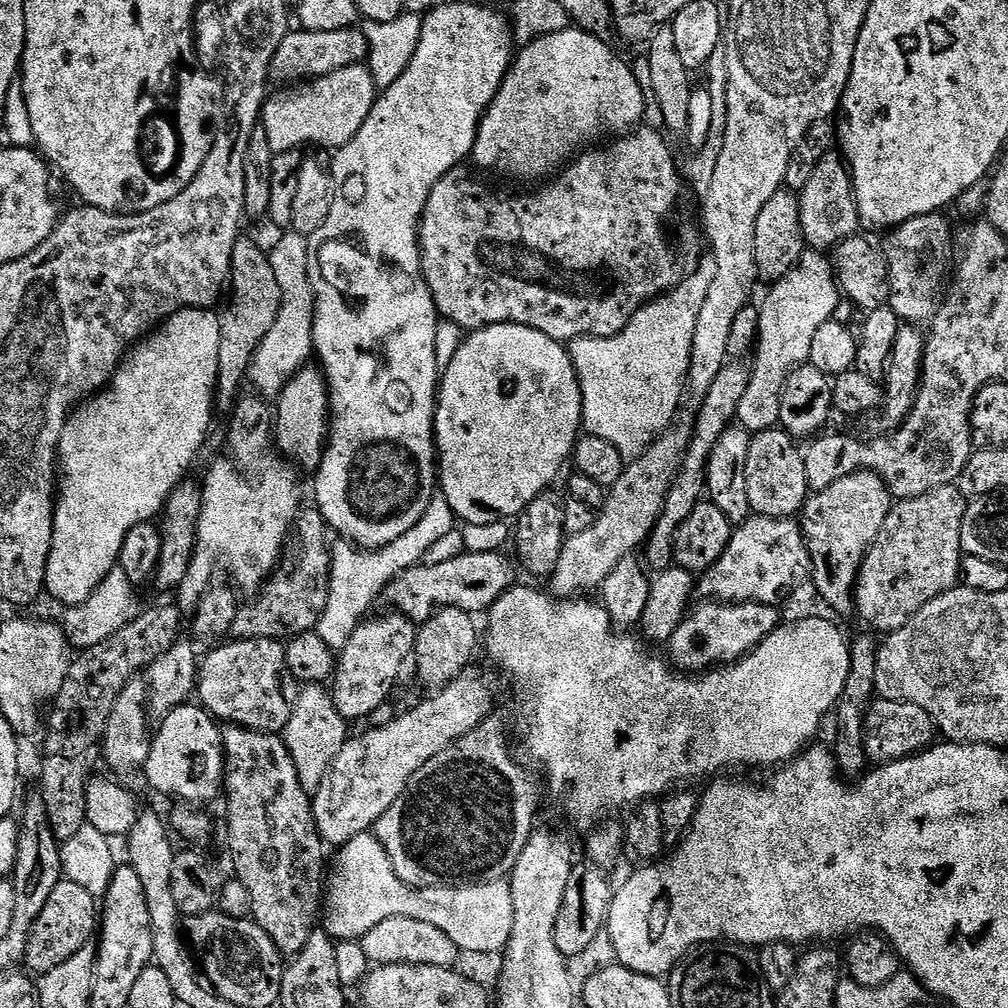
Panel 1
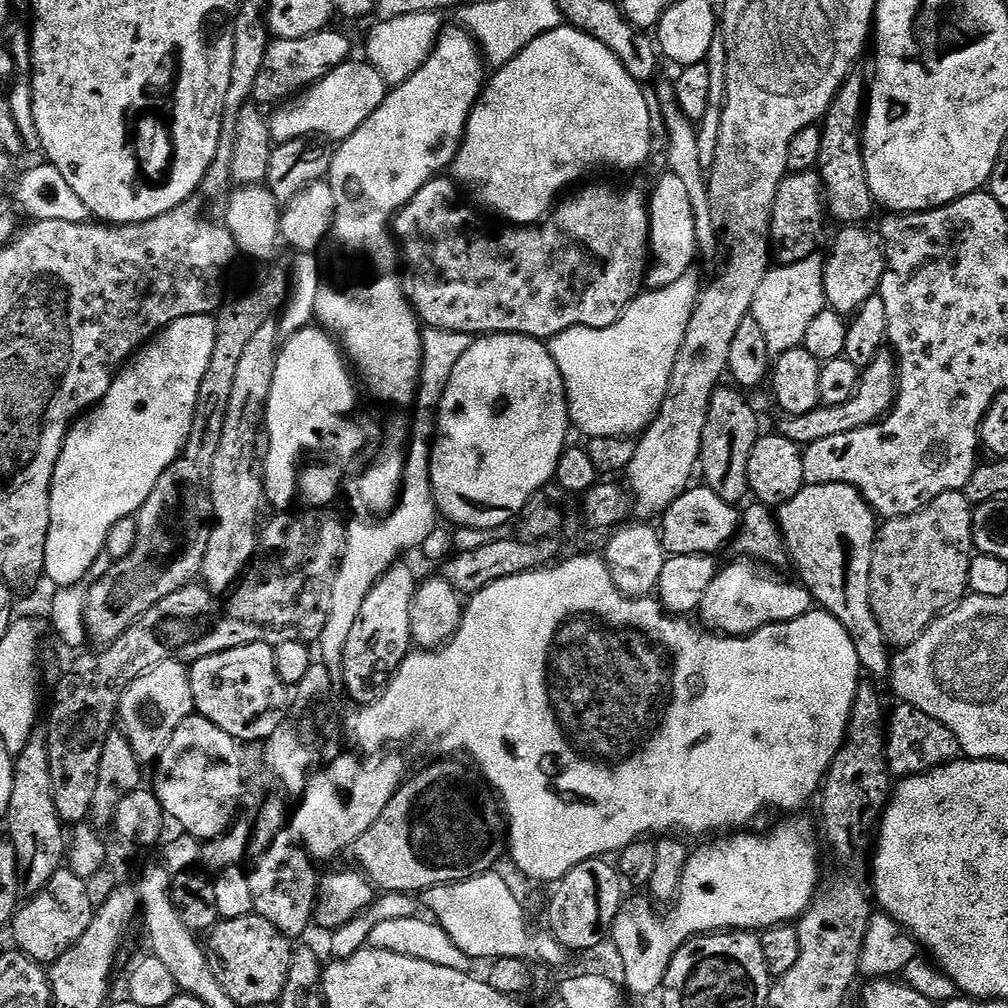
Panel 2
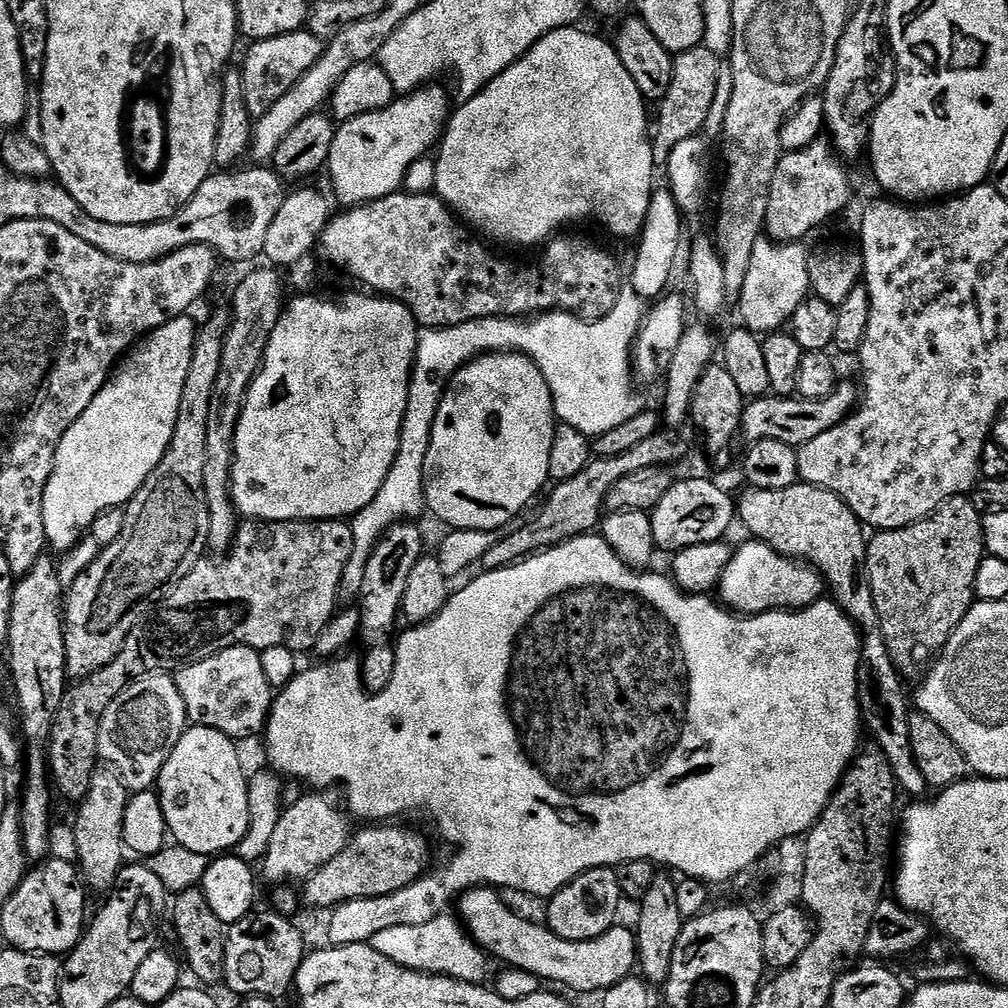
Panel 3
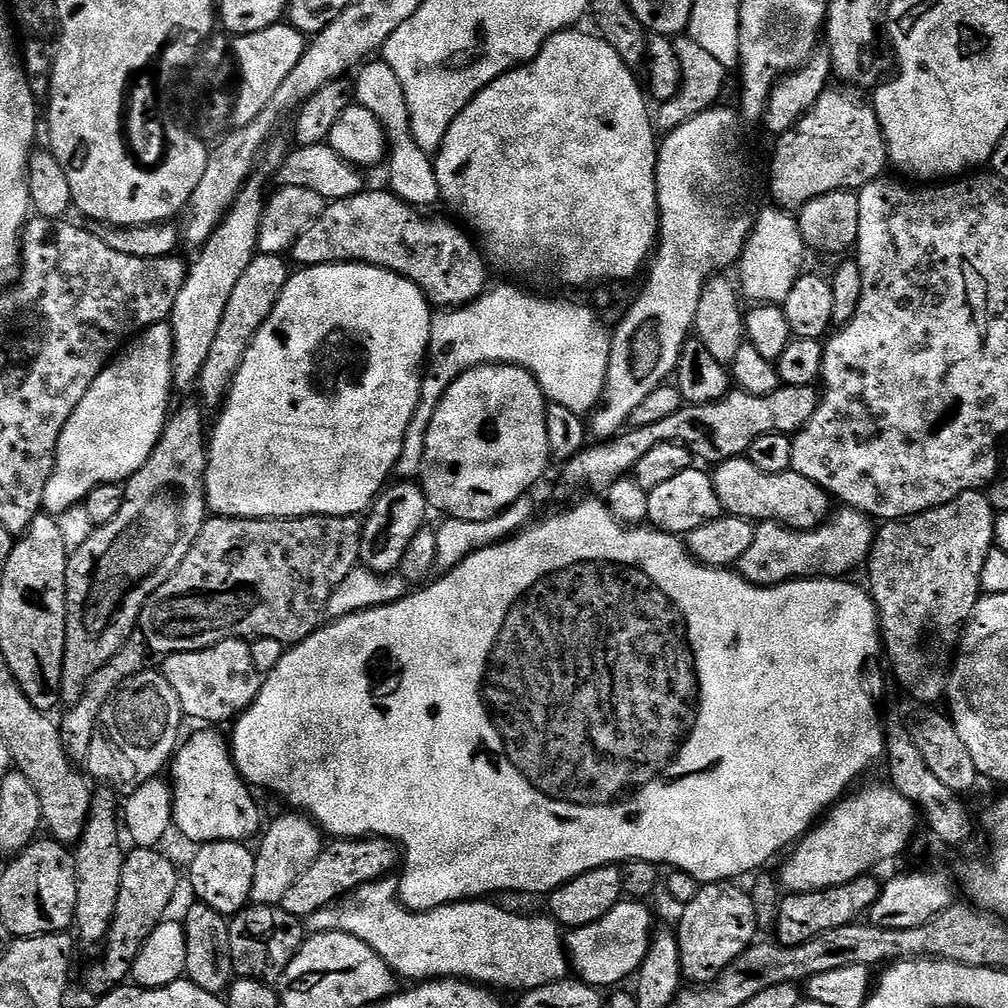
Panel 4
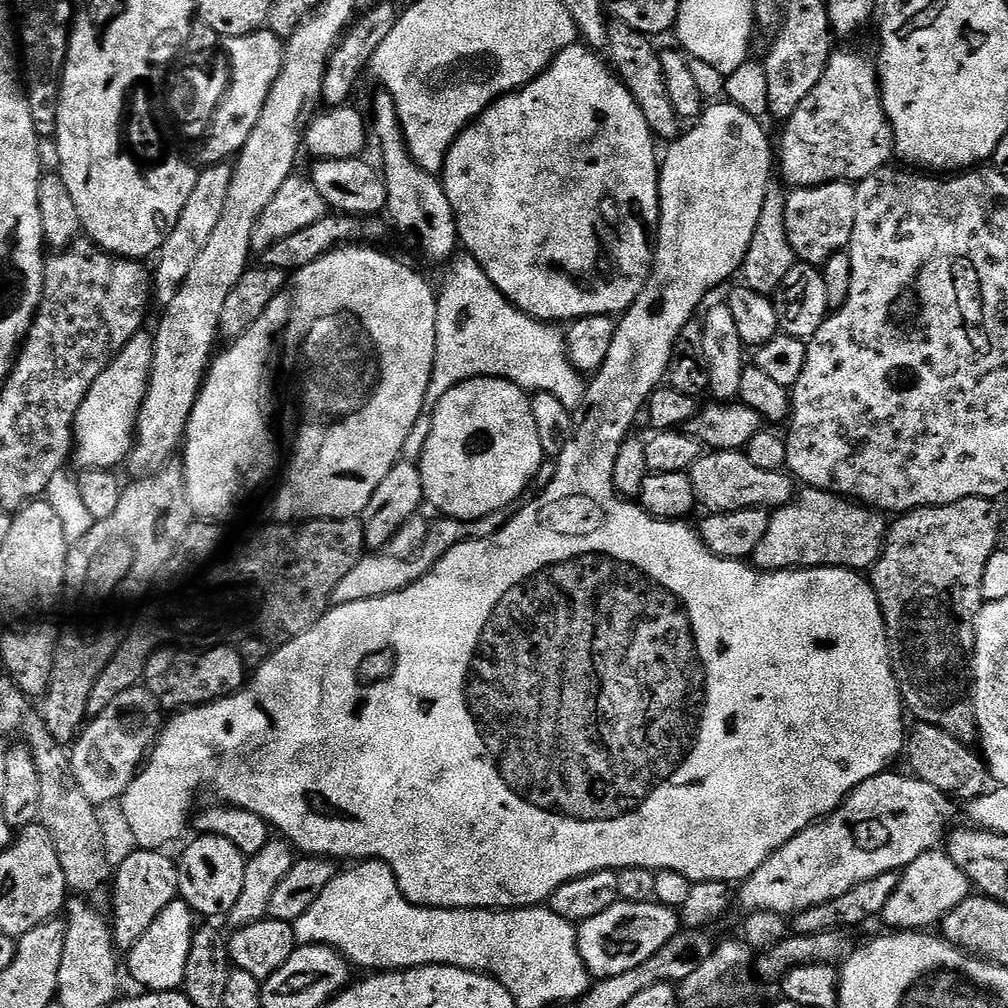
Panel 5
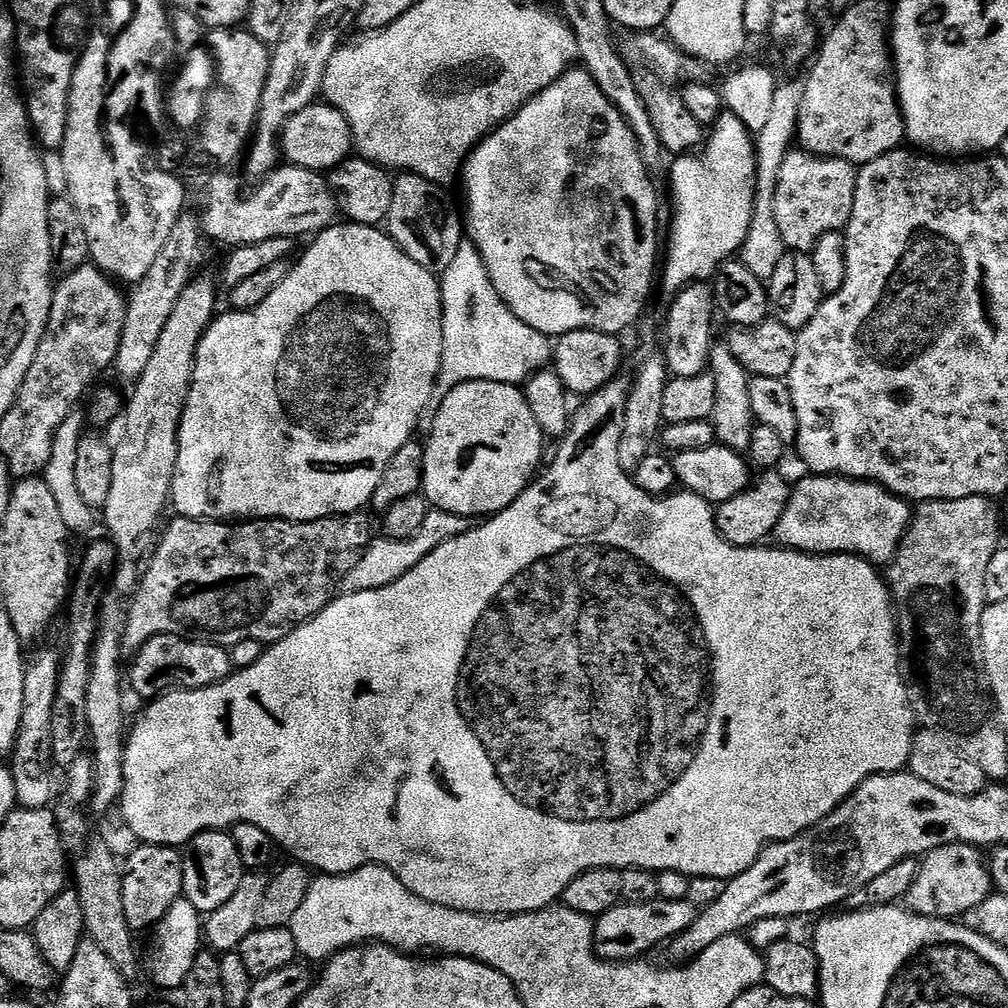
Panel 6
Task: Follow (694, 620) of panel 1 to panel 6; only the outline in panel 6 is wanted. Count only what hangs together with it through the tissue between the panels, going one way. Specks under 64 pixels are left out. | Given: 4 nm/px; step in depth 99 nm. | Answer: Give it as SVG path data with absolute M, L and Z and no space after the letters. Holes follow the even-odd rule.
M804 474L804 477L794 484L786 510L782 510L782 518L778 518L774 540L779 547L790 548L793 552L811 552L814 556L847 552L849 556L861 556L869 564L887 566L896 556L902 538L908 533L913 511L913 505L909 501L887 492L871 480L851 480L849 476Z

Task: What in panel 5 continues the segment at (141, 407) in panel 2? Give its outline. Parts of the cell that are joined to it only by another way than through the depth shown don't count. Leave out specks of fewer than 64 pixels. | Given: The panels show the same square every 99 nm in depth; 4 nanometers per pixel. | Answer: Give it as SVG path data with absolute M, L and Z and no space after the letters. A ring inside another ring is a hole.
M141 330L134 338L130 338L130 342L126 342L124 349L108 363L108 368L102 370L102 374L98 374L94 386L90 386L78 410L74 425L74 460L81 464L79 466L81 469L116 470L119 469L119 464L123 465L132 453L132 446L136 439L136 419L148 393L148 376L152 373L152 359L156 349L155 339L149 333L147 336L146 333L147 331Z

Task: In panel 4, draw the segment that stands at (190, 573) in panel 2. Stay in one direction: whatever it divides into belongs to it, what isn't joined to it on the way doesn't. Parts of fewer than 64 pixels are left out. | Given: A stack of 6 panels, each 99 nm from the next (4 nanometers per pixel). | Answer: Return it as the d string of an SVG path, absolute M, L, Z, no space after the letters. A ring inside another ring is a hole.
M199 403L184 404L169 415L160 441L154 446L150 458L123 485L124 501L118 518L97 528L90 538L69 555L72 568L66 566L66 598L72 596L72 632L66 630L66 650L62 662L60 698L71 706L82 698L90 678L114 658L136 629L136 619L142 614L156 591L182 566L190 546L198 538L205 520L209 519L208 500L204 496L204 475L208 465L208 442L205 409Z

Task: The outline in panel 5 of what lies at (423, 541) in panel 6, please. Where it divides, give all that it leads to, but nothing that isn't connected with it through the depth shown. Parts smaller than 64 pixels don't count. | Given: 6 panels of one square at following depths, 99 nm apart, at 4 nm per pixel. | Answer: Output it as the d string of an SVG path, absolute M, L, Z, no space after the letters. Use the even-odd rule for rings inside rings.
M495 512L489 516L484 516L481 520L467 521L440 518L437 521L437 524L435 521L429 527L428 538L422 550L414 558L403 560L387 554L365 554L358 562L358 566L354 566L354 570L350 570L350 574L346 574L346 578L342 578L342 582L338 582L332 595L333 605L362 602L370 598L382 598L386 594L394 594L398 590L410 586L415 580L421 580L428 572L431 572L433 566L439 563L450 549L467 540L481 540L494 534L504 524L505 517L501 513Z

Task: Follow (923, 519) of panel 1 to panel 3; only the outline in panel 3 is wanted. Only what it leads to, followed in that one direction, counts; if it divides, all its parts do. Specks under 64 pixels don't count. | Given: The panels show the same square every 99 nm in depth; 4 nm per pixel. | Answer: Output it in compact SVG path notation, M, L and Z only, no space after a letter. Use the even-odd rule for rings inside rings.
M967 495L955 496L945 502L941 508L936 509L927 520L916 520L910 526L902 526L894 530L880 530L875 533L876 537L868 540L868 581L870 590L874 594L874 606L878 610L878 622L882 630L882 638L886 638L886 646L890 650L890 658L895 662L896 669L901 676L911 678L919 677L931 665L932 661L940 655L941 648L950 638L950 634L966 618L966 614L972 609L976 600L976 591L974 590L974 578L978 578L978 566L984 561L986 549L984 547L984 522L981 509L976 509L976 504Z

